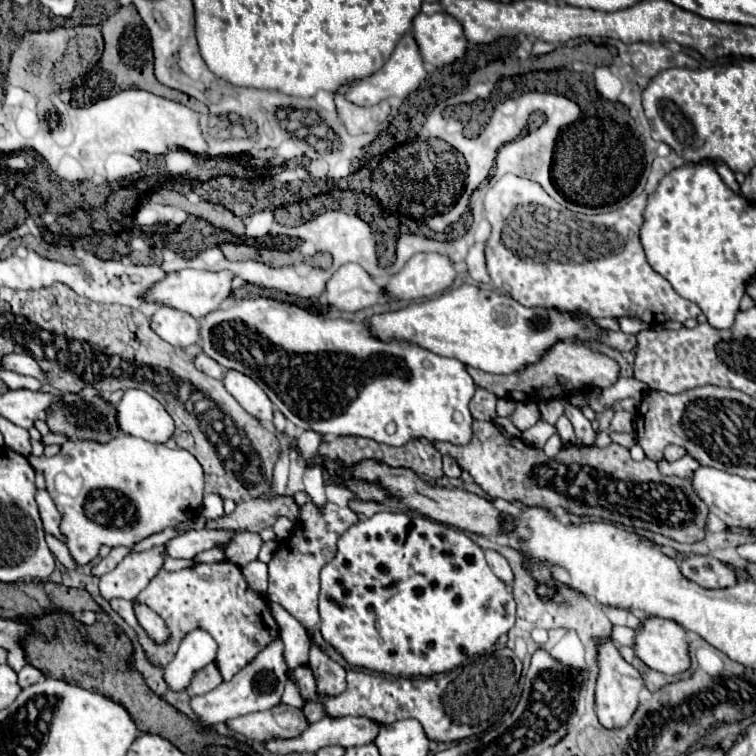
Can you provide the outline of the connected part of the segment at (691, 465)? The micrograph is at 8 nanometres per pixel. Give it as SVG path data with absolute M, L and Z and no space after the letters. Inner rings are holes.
M684 456L672 464L668 464L666 460L658 462L658 468L662 474L674 474L674 476L680 476L680 478L692 478L692 472L696 472L696 468L700 468L700 462L698 460L692 460L692 456Z

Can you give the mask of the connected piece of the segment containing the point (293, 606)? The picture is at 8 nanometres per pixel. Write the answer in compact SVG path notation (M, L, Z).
M308 502L300 510L300 518L292 536L280 542L278 550L268 562L268 570L270 570L268 598L284 606L288 612L292 612L292 616L310 632L314 632L320 622L320 612L318 612L320 570L326 564L326 558L322 556L322 548L328 548L334 552L338 538L356 522L358 522L358 516L350 508L342 508L328 502L324 506L324 512L318 512L316 506Z

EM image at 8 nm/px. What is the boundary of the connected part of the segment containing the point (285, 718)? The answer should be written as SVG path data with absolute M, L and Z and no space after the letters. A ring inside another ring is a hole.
M280 704L264 712L252 712L226 720L226 726L232 732L238 732L250 740L264 742L276 736L280 738L298 736L308 726L308 722L300 708L288 708Z

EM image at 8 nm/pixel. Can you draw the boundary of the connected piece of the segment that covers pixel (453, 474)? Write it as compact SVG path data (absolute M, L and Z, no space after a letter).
M444 454L444 474L448 478L460 478L460 474L462 474L460 464L456 464L456 460L452 460L452 456L448 456L448 454Z

